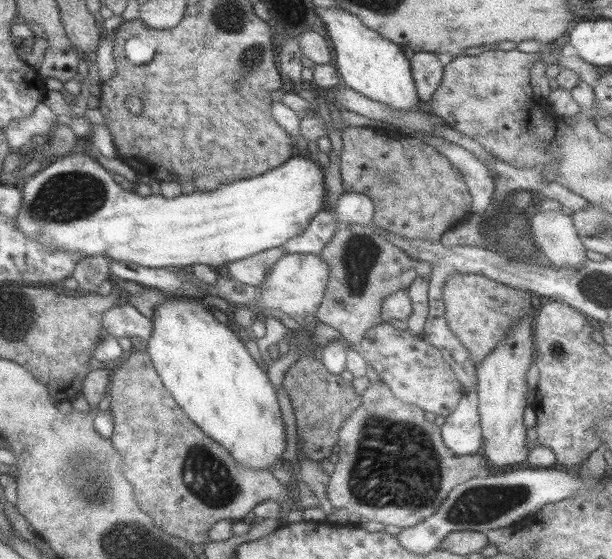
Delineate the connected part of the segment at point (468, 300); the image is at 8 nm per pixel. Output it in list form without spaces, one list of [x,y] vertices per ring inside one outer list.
[[[480,274],[452,275],[444,284],[442,293],[449,327],[478,364],[488,358],[502,340],[506,340],[505,334],[510,327],[528,315],[536,315],[540,303],[530,291],[511,288]]]

